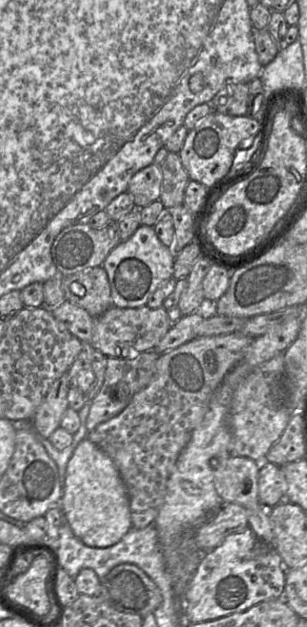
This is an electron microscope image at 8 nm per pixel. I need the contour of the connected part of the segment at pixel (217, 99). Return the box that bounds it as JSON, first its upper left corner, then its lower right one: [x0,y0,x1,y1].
[210,83,249,116]

